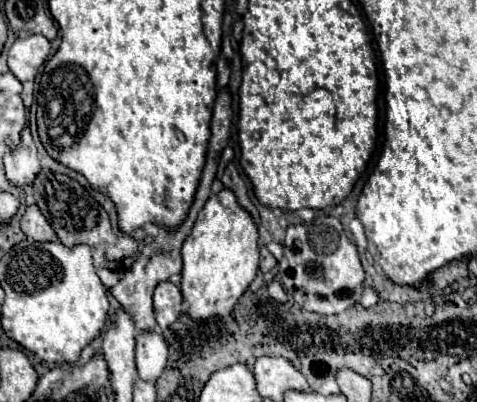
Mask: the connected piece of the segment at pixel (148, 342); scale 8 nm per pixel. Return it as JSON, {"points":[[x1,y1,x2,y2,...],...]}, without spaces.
{"points":[[148,331,136,335,136,369,140,379,156,381,168,361,168,347,162,335]]}

